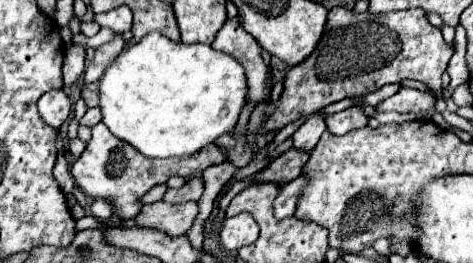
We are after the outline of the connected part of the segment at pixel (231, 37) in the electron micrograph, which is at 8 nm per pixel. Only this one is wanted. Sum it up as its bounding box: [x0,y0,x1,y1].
[211,19,269,105]

